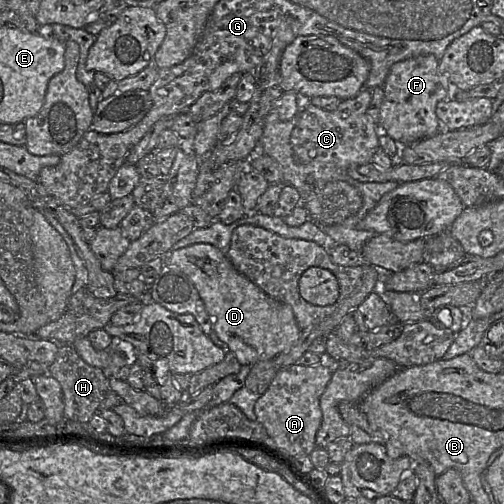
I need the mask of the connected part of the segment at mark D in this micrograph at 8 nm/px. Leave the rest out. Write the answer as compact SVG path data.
M196 243L177 250L172 250L163 257L164 264L177 266L192 282L207 313L213 321L213 332L225 342L241 364L253 365L256 362L274 359L279 354L288 352L298 341L301 330L297 324L292 307L275 300L246 276L238 272L219 248L207 243Z

